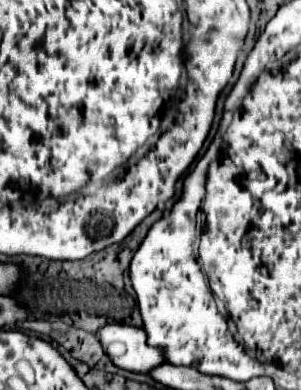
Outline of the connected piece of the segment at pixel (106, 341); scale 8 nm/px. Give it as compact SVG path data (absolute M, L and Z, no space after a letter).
M106 324L96 332L104 352L112 364L130 372L146 372L162 364L158 350L146 344L146 332L142 328L126 324Z

